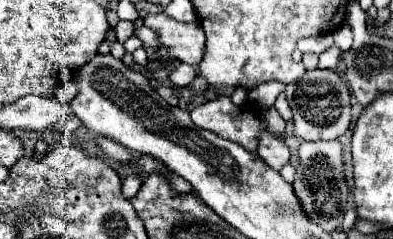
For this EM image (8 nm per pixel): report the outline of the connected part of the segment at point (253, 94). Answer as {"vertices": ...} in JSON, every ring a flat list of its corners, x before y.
{"vertices":[[266,82,266,84,260,84,256,88,252,88,248,92,248,100,258,104,258,106,264,106,264,108,270,108,274,106,274,100,280,92,284,92,284,84,282,82]]}

